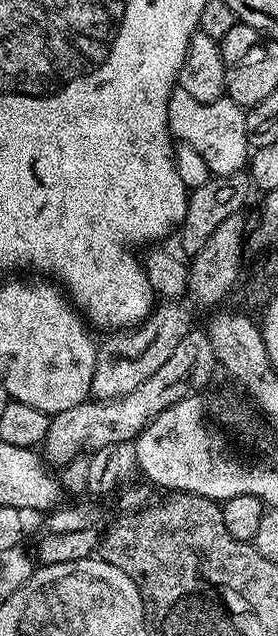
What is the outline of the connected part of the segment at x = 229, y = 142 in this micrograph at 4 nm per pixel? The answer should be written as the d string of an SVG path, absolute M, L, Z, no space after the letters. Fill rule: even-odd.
M174 88L169 94L167 119L170 134L178 142L195 147L207 163L210 174L214 177L241 173L251 160L251 146L247 143L247 123L245 109L237 105L229 96L223 96L211 103L199 103L199 99L191 99L187 91Z

